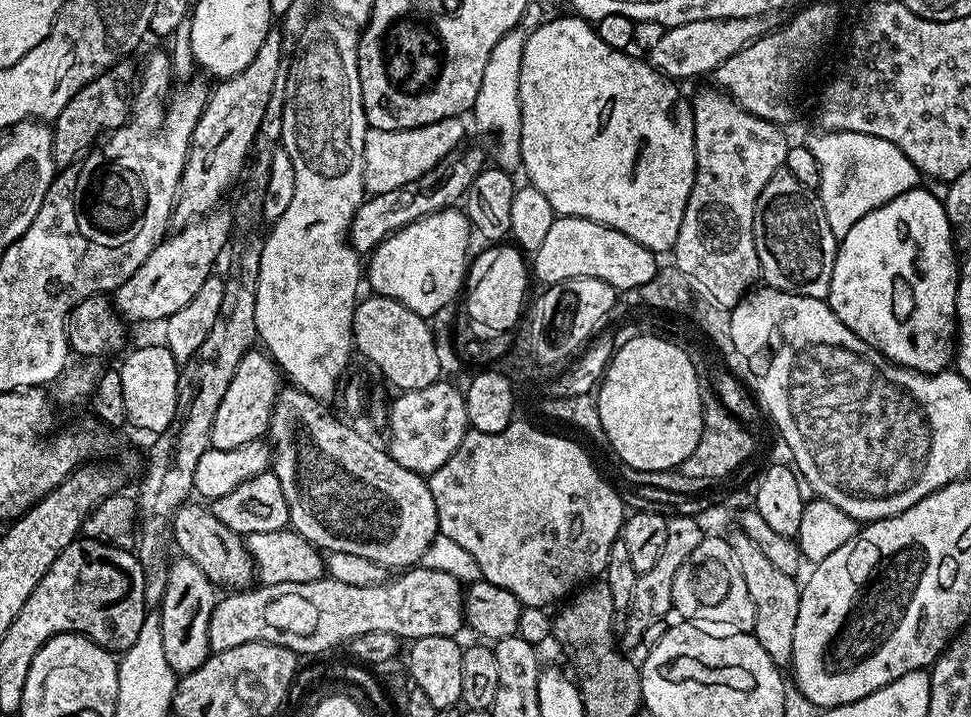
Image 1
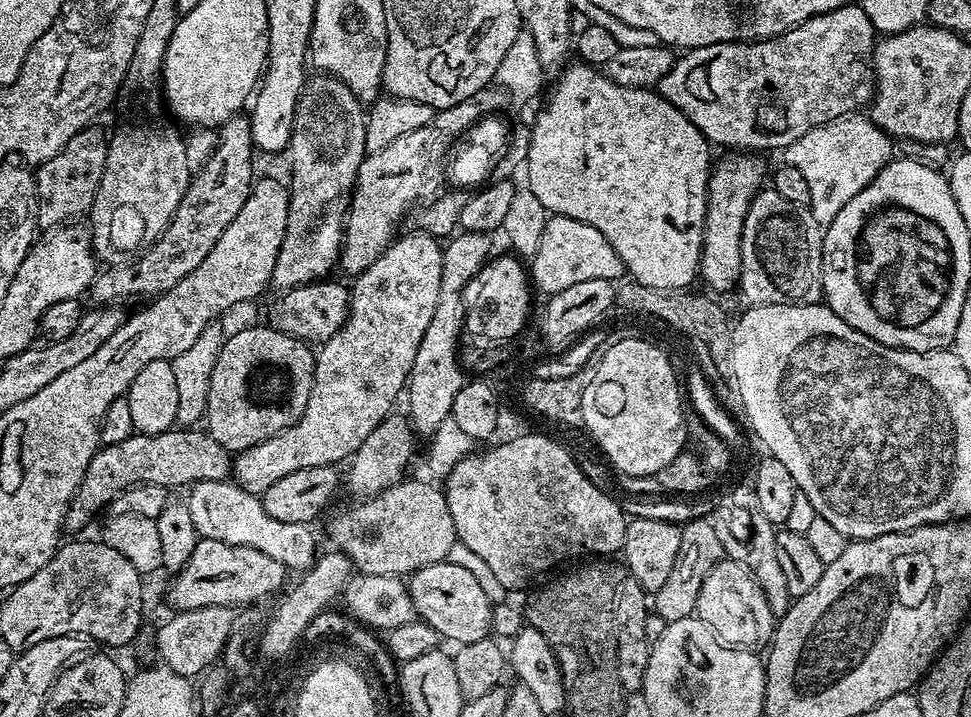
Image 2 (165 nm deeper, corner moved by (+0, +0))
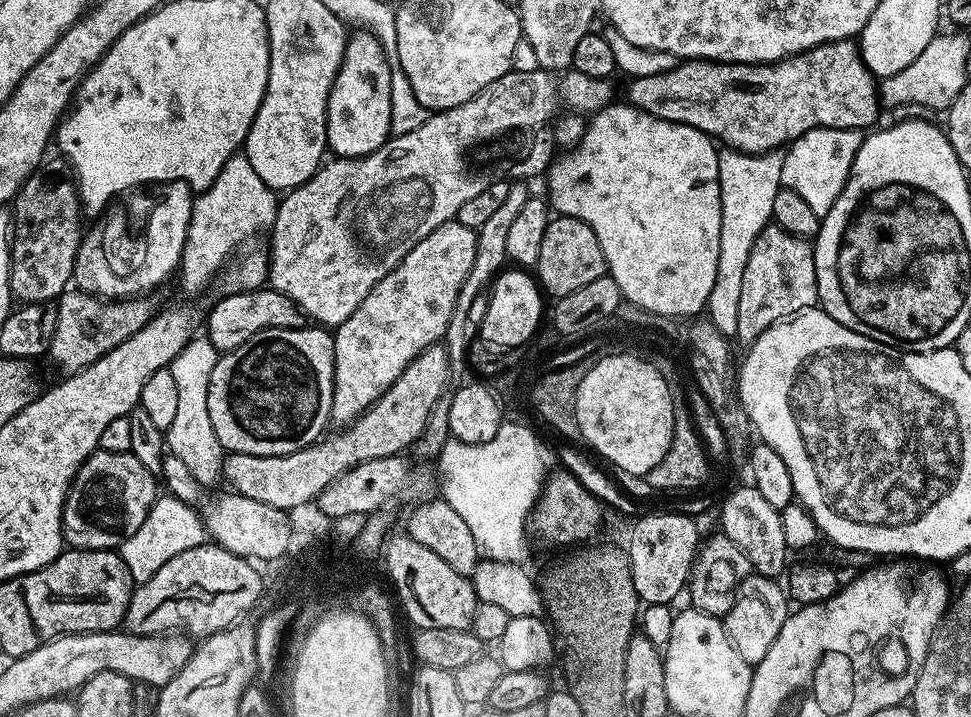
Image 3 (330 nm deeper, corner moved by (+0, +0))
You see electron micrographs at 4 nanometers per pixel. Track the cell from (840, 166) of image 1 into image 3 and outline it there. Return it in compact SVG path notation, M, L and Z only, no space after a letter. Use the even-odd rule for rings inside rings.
M815 128L802 134L787 145L786 151L783 153L781 185L797 192L810 205L810 210L814 210L814 214L823 218L830 210L830 206L834 206L838 194L842 194L864 137L865 133L859 128Z

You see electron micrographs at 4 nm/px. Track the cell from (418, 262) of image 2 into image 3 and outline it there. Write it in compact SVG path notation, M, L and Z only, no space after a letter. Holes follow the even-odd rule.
M447 220L438 230L426 234L366 298L346 318L346 322L335 325L332 341L334 342L334 394L332 395L332 419L336 426L347 426L354 423L363 412L373 404L426 350L431 344L439 344L446 334L446 326L450 322L450 314L456 305L458 294L462 290L462 282L466 282L466 274L470 274L470 266L474 266L474 250L476 249L477 229L470 226L462 226L462 222Z

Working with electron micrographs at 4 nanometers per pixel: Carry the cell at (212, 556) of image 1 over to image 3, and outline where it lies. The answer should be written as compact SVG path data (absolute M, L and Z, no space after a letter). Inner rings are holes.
M95 451L86 458L86 462L76 472L68 493L64 496L64 509L62 510L62 530L64 542L68 548L85 548L86 550L119 549L142 522L146 522L146 514L150 514L153 504L158 499L157 477L152 476L132 452L114 454L113 452Z

